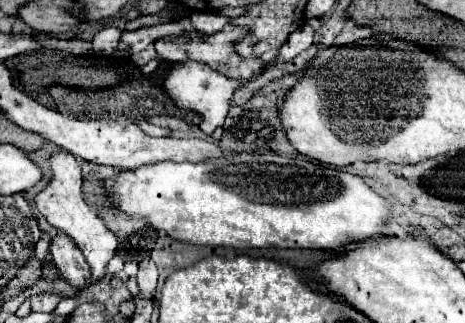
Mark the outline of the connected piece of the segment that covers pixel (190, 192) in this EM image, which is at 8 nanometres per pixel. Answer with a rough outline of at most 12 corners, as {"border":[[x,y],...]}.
{"border":[[305,156],[111,178],[129,218],[197,246],[337,250],[389,202]]}

